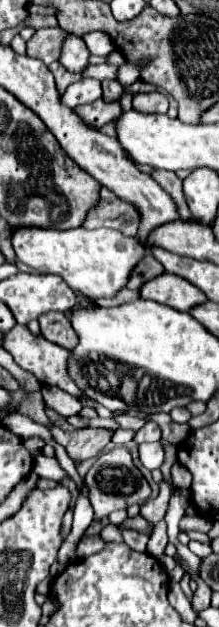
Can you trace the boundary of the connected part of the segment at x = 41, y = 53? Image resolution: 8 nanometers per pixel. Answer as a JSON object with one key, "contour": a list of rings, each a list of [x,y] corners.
{"contour":[[[59,26],[55,28],[41,28],[27,40],[27,56],[39,58],[45,64],[51,64],[59,58],[59,46],[63,42],[65,30]]]}

